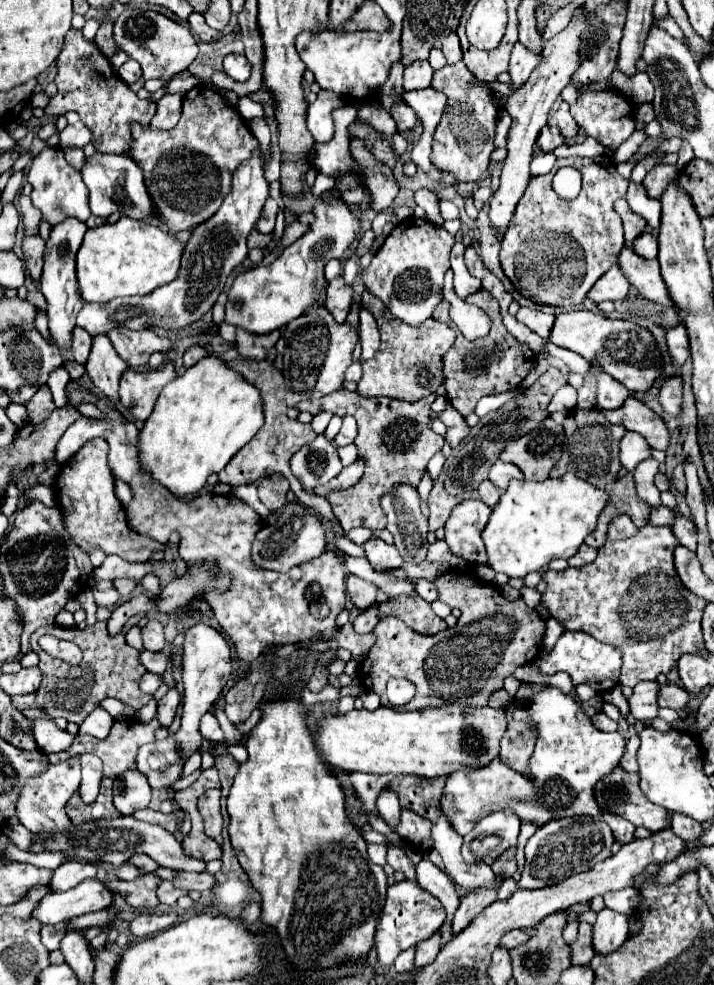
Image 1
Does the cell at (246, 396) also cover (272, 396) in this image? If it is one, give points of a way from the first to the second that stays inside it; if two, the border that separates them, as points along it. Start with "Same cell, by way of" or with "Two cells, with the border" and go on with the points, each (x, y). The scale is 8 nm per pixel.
Two cells, with the border (254, 436), (265, 423), (260, 390), (252, 384), (245, 382), (245, 379), (241, 378), (241, 375), (237, 374), (237, 371), (234, 371), (226, 363)

